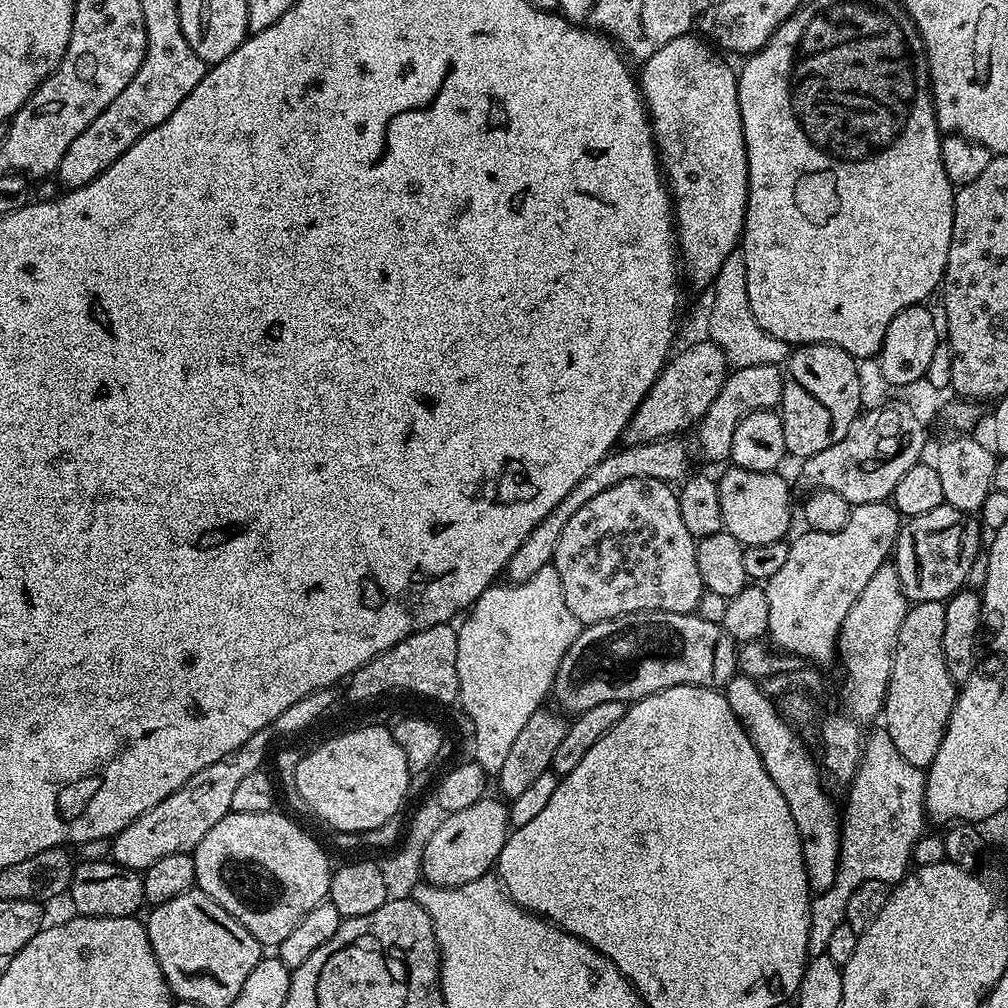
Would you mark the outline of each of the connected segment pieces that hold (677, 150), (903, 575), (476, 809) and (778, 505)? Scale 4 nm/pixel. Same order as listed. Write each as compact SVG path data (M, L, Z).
M689 34L666 42L662 50L643 61L641 68L644 69L638 72L640 95L644 97L648 119L652 122L652 139L656 141L660 167L674 201L678 260L687 283L689 280L694 287L706 289L722 269L727 255L741 243L748 205L748 163L742 114L738 110L738 72L723 58L707 39Z
M948 503L938 505L927 514L911 517L896 536L894 549L898 582L908 601L912 604L934 602L935 600L944 602L949 596L961 591L965 585L963 583L974 566L979 550L980 553L982 550L982 544L980 548L980 532L982 533L982 528L975 515L956 509Z
M485 798L474 802L474 806L466 806L466 810L447 813L442 826L426 842L422 854L421 873L427 883L438 888L453 888L493 871L510 831L509 805L503 799L495 799Z
M728 466L718 476L718 502L722 502L724 531L729 532L739 544L763 546L787 537L792 524L792 492L779 471L758 472Z

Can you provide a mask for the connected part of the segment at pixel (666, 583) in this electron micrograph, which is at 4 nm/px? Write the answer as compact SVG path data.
M626 478L626 482L618 482L618 486L610 486L610 490L602 490L595 498L590 498L582 510L566 522L565 528L562 529L562 538L558 538L558 546L552 555L551 564L558 570L558 578L562 582L562 590L566 598L566 606L574 618L580 620L581 625L587 626L597 624L610 618L625 616L631 612L677 612L686 614L687 612L696 612L700 600L705 594L702 574L698 574L698 558L696 557L696 537L686 530L682 522L682 510L678 510L678 492L675 487L667 480L658 478Z

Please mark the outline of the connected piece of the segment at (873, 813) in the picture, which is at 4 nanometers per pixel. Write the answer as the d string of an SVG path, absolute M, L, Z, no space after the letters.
M876 726L869 736L867 733L862 744L860 764L847 785L848 805L842 808L840 861L834 886L825 892L815 893L808 906L809 957L827 953L830 934L834 934L834 929L844 923L846 902L850 902L850 894L854 894L862 882L880 880L895 886L908 875L915 844L926 832L925 779L925 769L910 766L910 762L898 754L883 726Z

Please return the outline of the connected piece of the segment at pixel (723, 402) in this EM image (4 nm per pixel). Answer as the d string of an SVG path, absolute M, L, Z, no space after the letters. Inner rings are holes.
M777 365L746 366L732 368L726 382L722 382L722 390L714 402L710 402L710 410L700 419L700 452L708 460L727 461L732 454L734 430L746 414L754 410L772 410L777 407L782 398L784 385L783 371Z

